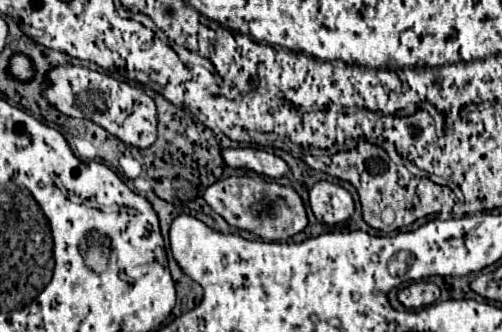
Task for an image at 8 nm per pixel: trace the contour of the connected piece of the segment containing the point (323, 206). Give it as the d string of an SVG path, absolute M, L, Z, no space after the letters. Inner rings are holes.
M318 181L310 189L310 209L314 217L326 225L338 225L352 217L354 201L352 195L330 181Z

